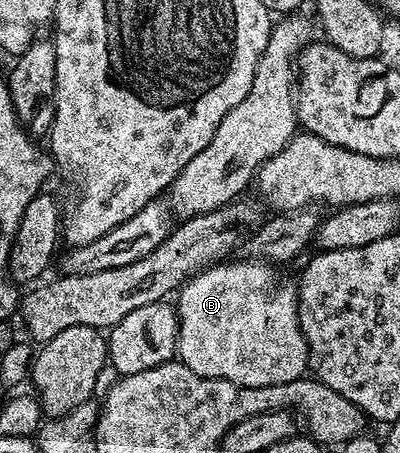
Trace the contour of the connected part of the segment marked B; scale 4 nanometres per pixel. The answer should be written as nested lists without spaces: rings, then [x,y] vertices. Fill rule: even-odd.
[[[240,257],[237,263],[230,262],[232,261],[220,261],[215,265],[207,266],[203,270],[197,271],[179,288],[178,296],[180,295],[180,300],[175,300],[174,303],[176,314],[180,317],[180,336],[178,337],[178,345],[176,346],[179,362],[184,363],[190,369],[194,369],[194,373],[198,373],[202,377],[230,381],[234,385],[242,385],[243,387],[282,385],[286,381],[294,381],[301,378],[309,370],[308,346],[306,345],[306,337],[302,333],[300,322],[298,321],[296,287],[288,283],[280,283],[276,287],[277,268],[263,261],[257,261],[251,257]]]

